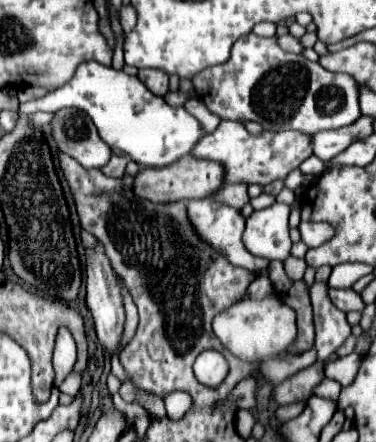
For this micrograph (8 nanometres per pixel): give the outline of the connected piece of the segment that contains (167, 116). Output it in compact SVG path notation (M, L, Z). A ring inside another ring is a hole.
M96 61L80 63L74 77L66 85L40 99L22 103L20 113L54 113L56 109L64 107L86 111L92 117L102 141L112 151L122 151L142 167L166 167L182 155L188 155L202 137L200 123L184 107L170 107L162 97L152 95L138 77L126 75L124 71L116 71L114 67L106 67Z

